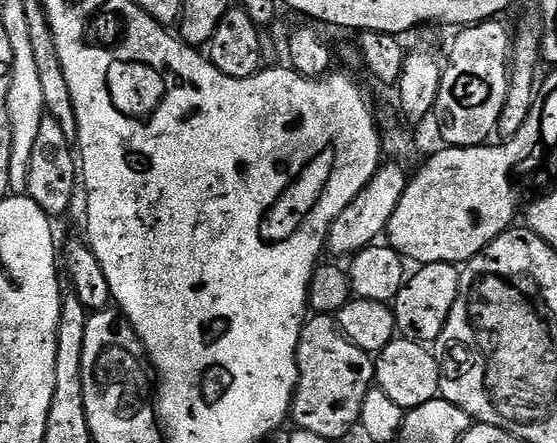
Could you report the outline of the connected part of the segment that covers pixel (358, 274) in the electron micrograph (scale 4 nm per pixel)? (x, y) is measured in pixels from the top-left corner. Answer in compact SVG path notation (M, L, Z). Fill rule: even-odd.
M385 242L371 244L362 252L356 253L348 261L349 276L333 264L324 264L313 269L313 277L309 283L308 307L317 314L336 314L351 298L349 284L353 287L352 295L356 299L389 304L397 299L393 282L395 274L407 274L407 264L402 255Z

